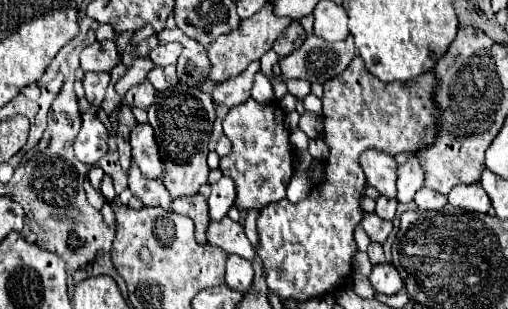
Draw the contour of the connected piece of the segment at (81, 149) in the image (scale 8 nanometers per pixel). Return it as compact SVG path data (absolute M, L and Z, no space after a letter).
M94 111L82 113L82 129L74 139L74 153L76 153L76 159L86 165L96 165L108 153L108 129L104 127L104 123L98 121Z

